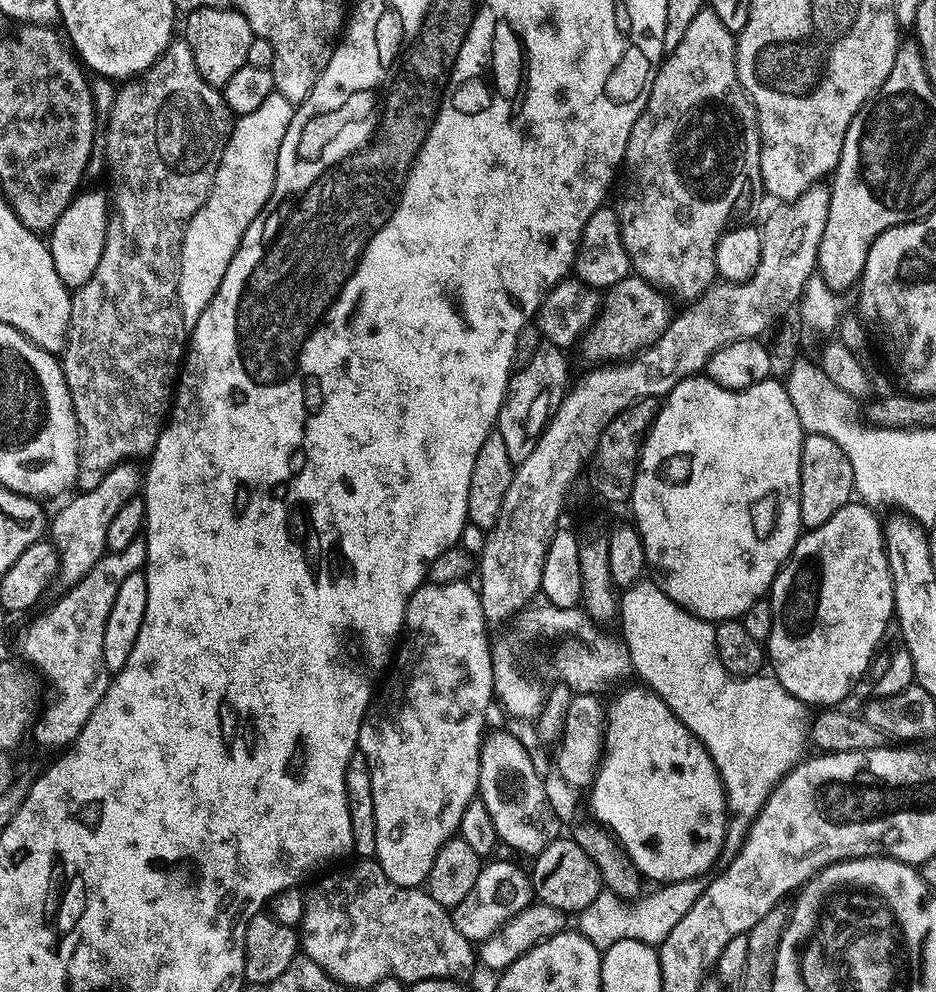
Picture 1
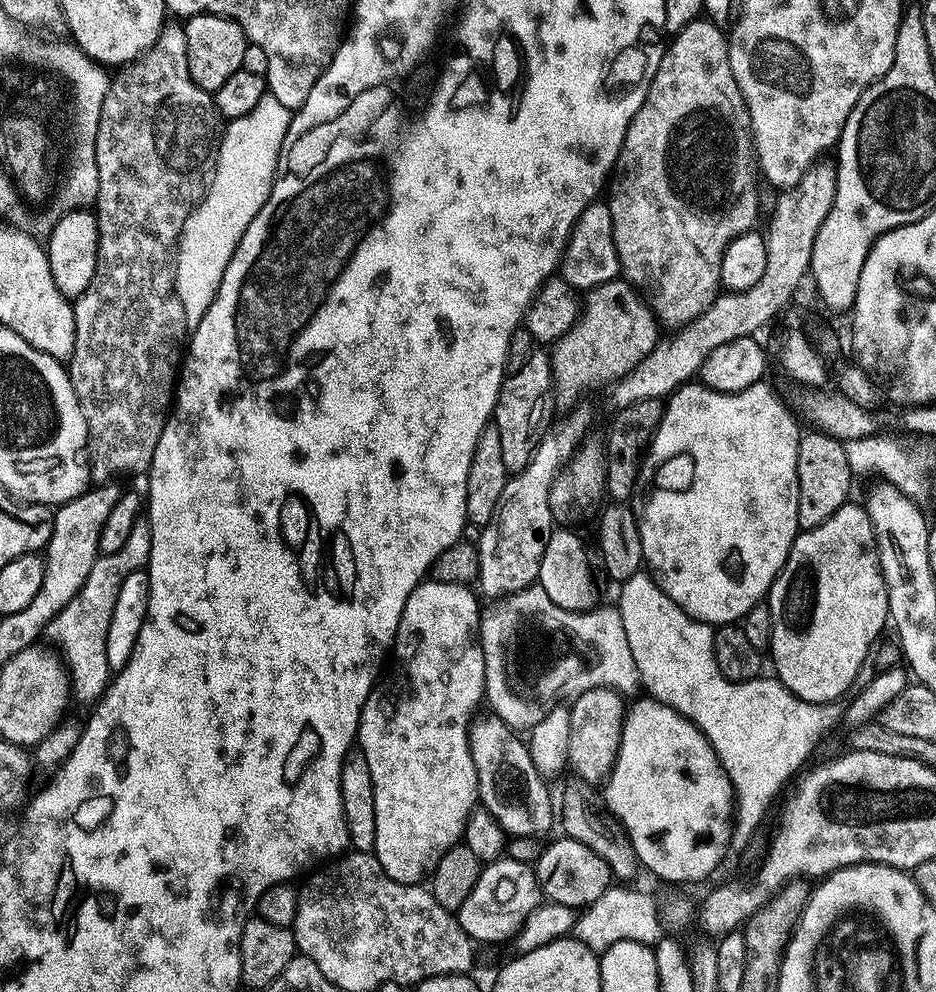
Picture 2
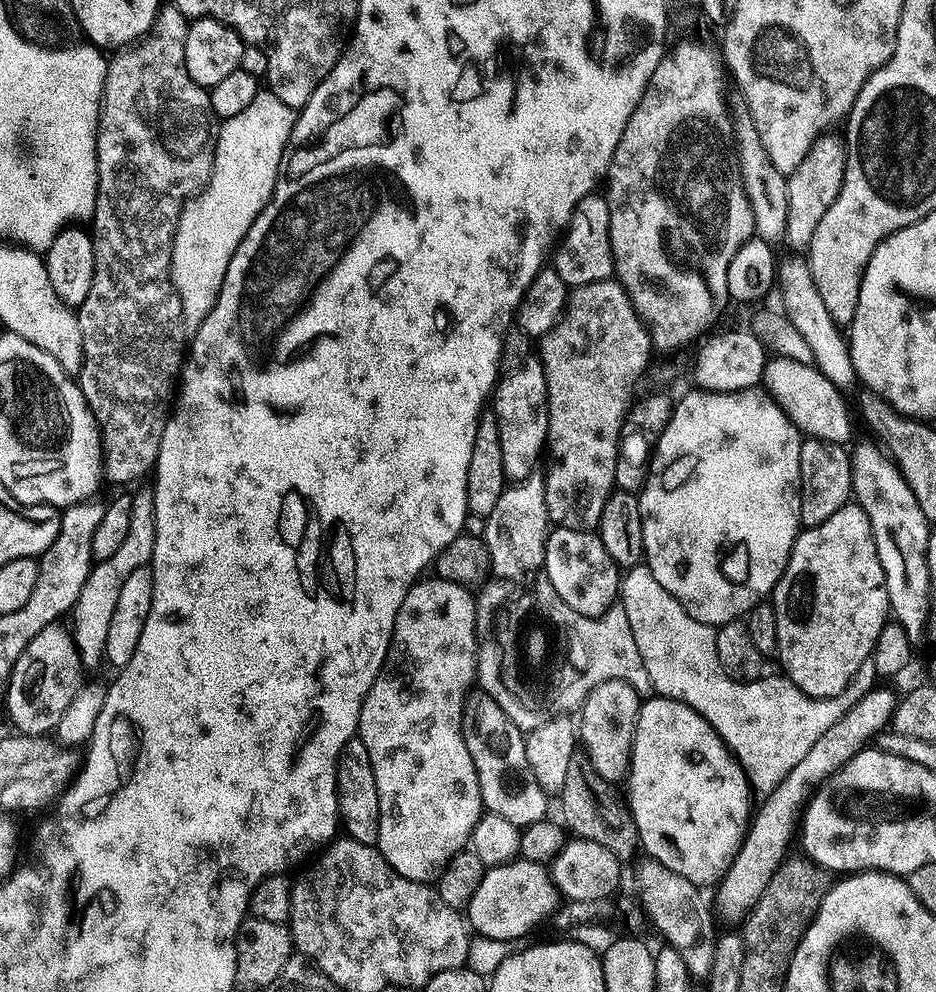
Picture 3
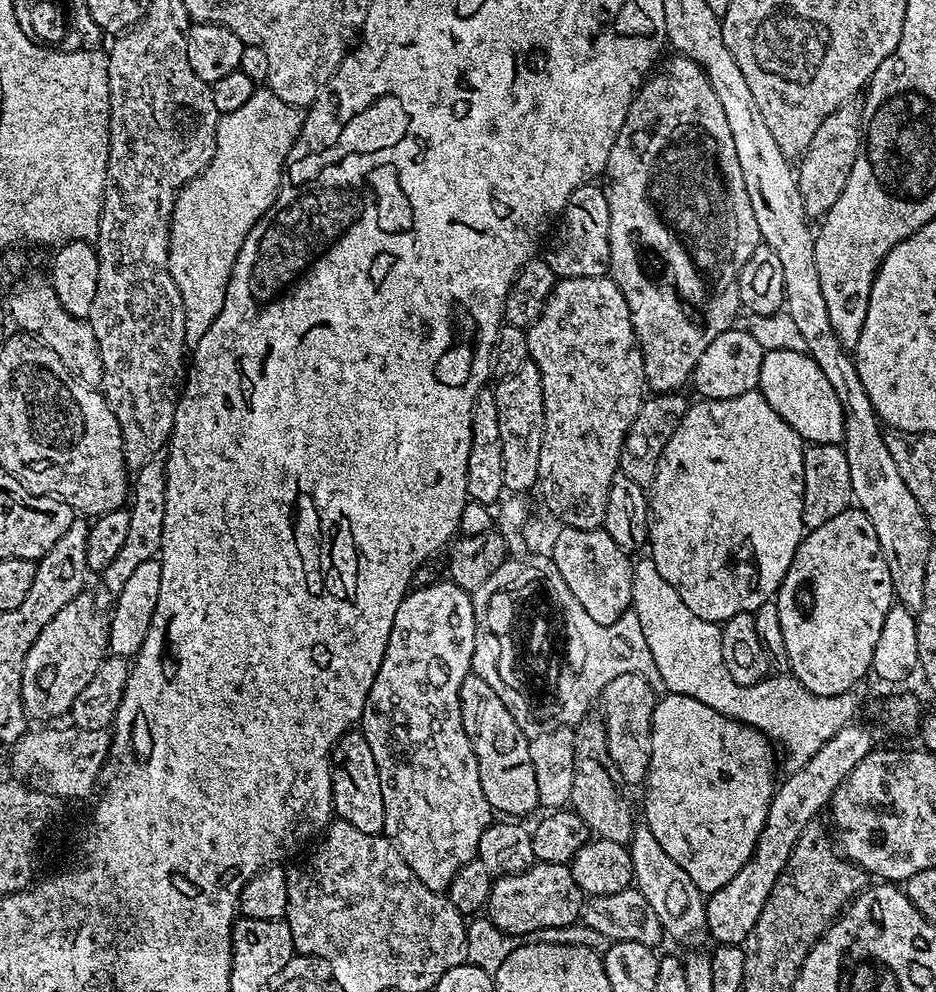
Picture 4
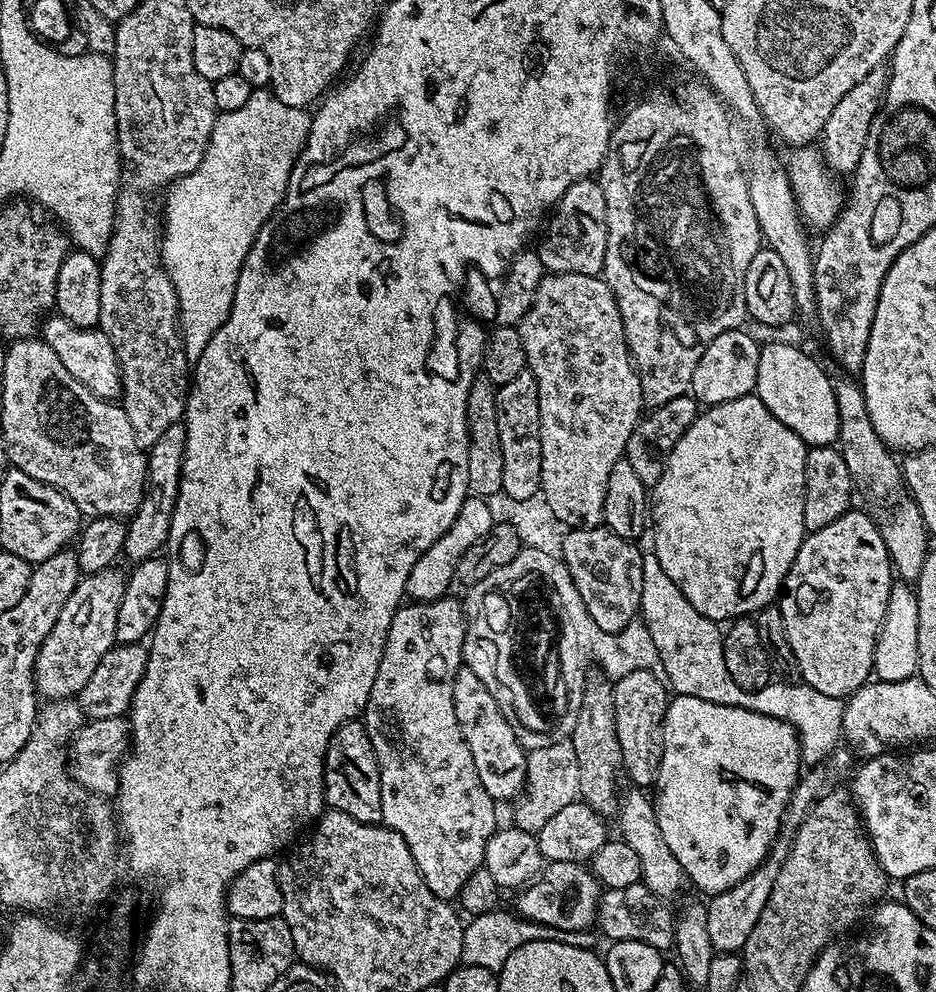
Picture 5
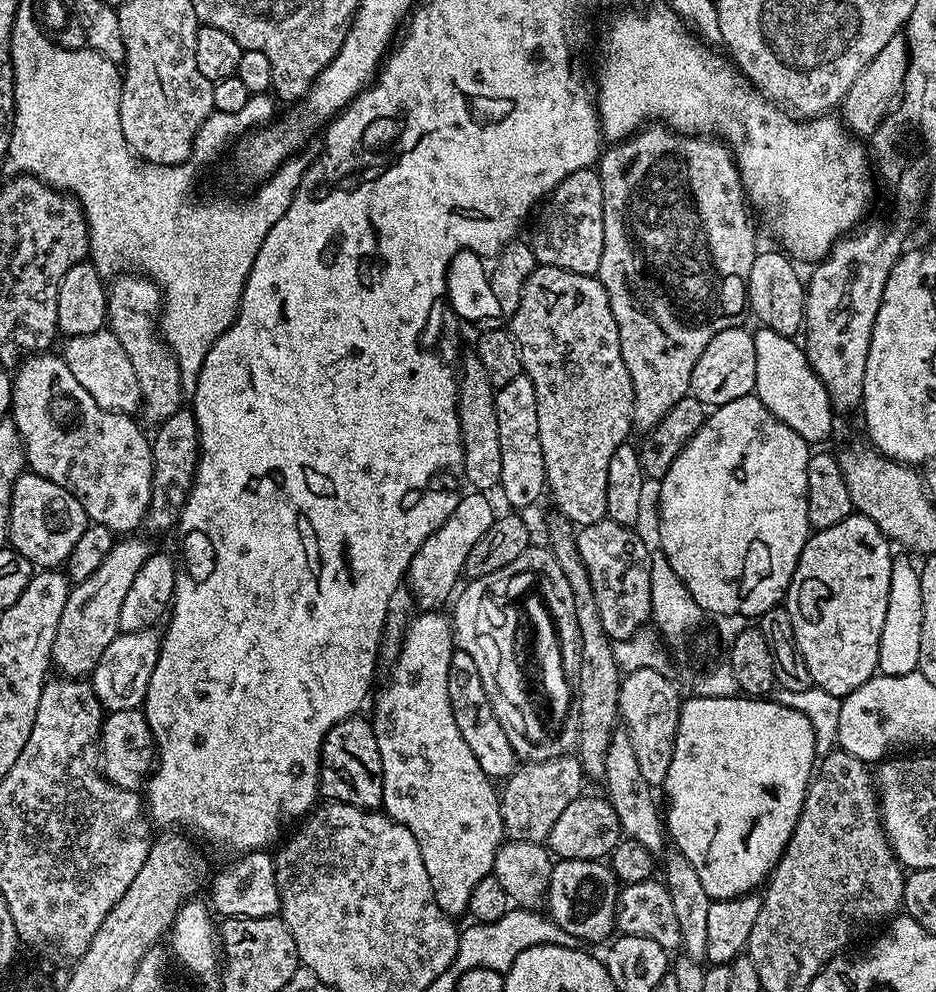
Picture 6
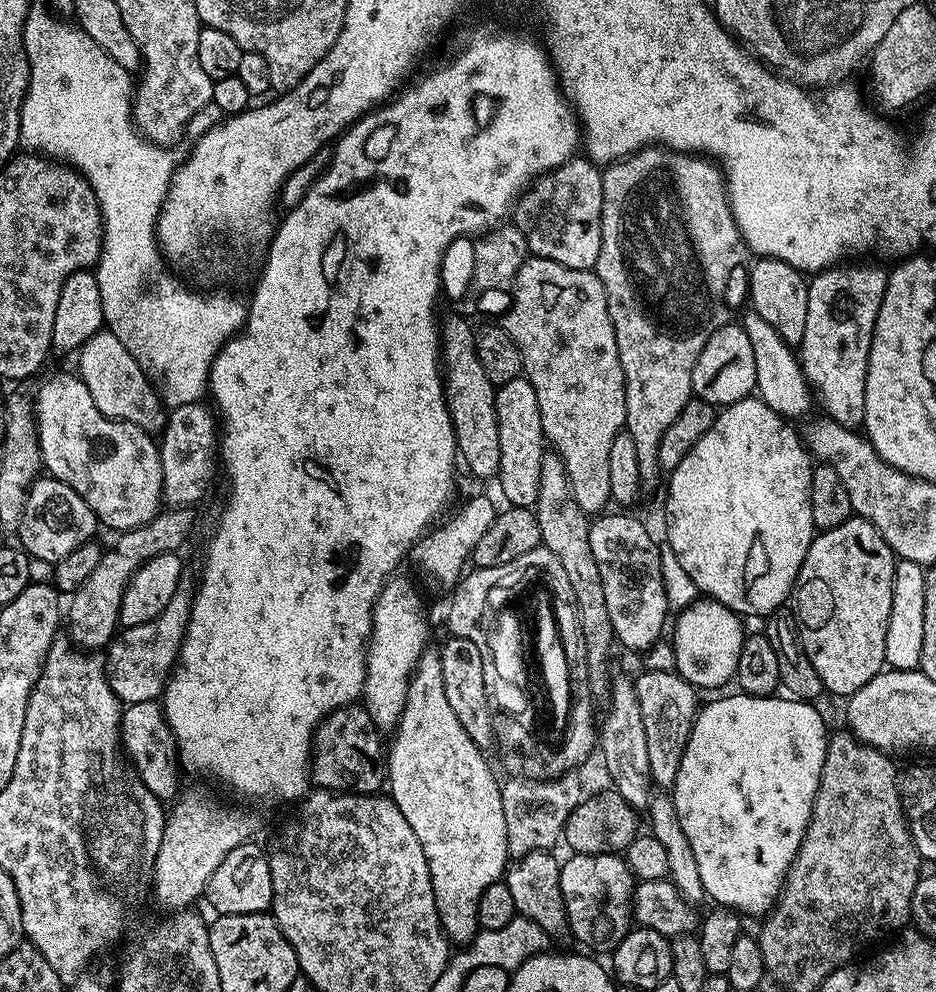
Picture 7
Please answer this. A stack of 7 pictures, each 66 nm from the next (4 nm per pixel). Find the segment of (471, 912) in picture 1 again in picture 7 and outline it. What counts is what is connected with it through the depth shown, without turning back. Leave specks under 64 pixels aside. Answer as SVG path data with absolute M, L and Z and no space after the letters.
M615 853L596 856L572 854L567 858L560 867L560 888L569 933L572 932L578 941L598 952L611 953L630 931L630 901L636 885L635 877L629 871L627 861Z

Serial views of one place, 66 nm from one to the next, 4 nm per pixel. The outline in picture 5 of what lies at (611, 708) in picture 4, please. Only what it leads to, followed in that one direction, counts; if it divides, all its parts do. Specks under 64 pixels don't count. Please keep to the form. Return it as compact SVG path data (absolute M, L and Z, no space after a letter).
M638 670L617 679L613 683L612 692L614 694L615 729L618 732L623 771L628 771L628 776L632 779L629 781L635 787L651 789L660 778L660 754L657 740L670 699L667 687L650 671Z

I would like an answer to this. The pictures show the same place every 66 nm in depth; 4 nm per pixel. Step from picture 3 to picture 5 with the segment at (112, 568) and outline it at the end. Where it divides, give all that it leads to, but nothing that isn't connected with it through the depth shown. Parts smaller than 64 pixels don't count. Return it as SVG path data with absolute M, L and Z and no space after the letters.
M183 423L174 426L166 426L159 429L156 441L152 449L147 449L148 458L148 482L144 489L144 497L138 506L138 510L130 517L126 524L126 542L124 543L124 556L132 559L132 562L151 560L156 552L165 547L168 542L168 531L174 514L174 506L178 498L178 486L180 485L180 467L184 461L186 450L186 430Z

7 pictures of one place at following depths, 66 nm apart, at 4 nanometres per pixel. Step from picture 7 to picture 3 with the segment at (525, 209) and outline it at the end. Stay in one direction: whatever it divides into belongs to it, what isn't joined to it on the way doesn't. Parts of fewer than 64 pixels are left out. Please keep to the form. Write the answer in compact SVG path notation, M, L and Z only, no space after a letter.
M593 194L578 202L578 206L572 211L568 227L563 233L562 243L555 252L554 267L558 278L562 278L562 282L566 282L572 288L581 288L584 284L606 280L613 275L610 210L607 199L603 195Z

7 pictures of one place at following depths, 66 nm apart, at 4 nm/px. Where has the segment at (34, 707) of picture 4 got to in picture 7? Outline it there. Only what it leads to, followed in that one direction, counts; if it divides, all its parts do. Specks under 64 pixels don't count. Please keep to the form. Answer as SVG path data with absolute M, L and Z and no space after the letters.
M165 507L156 513L150 522L128 532L119 533L112 545L104 548L102 558L98 562L94 574L82 582L77 592L71 593L72 600L66 604L66 628L71 643L80 650L100 650L117 635L120 624L120 603L126 586L132 576L150 558L158 554L179 553L180 547L188 540L192 532L192 516L188 508Z

